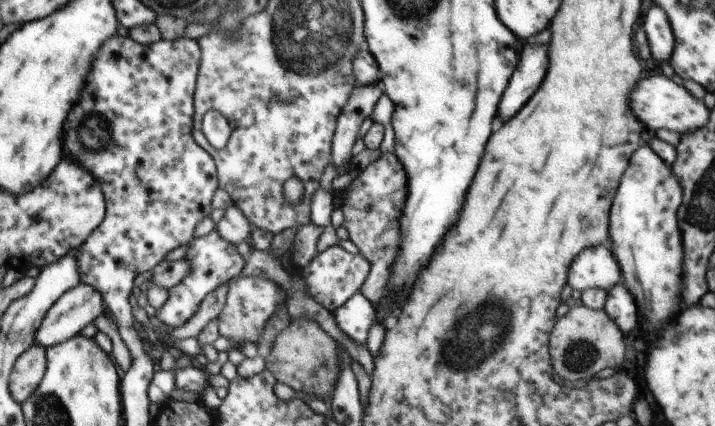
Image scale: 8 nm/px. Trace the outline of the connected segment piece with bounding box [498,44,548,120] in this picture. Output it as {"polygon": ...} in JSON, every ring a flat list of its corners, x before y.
{"polygon":[[528,44,500,100,498,112,502,120,510,120,516,112,520,112,520,108,530,100,530,96,540,88,546,70,548,70,548,46]]}

